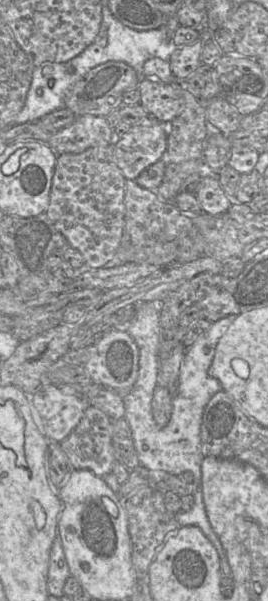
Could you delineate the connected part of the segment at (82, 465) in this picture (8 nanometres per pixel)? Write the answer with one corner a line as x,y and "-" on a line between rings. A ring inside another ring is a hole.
88,405
73,431
60,442
72,469
87,469
98,477
111,473
115,461
111,419

